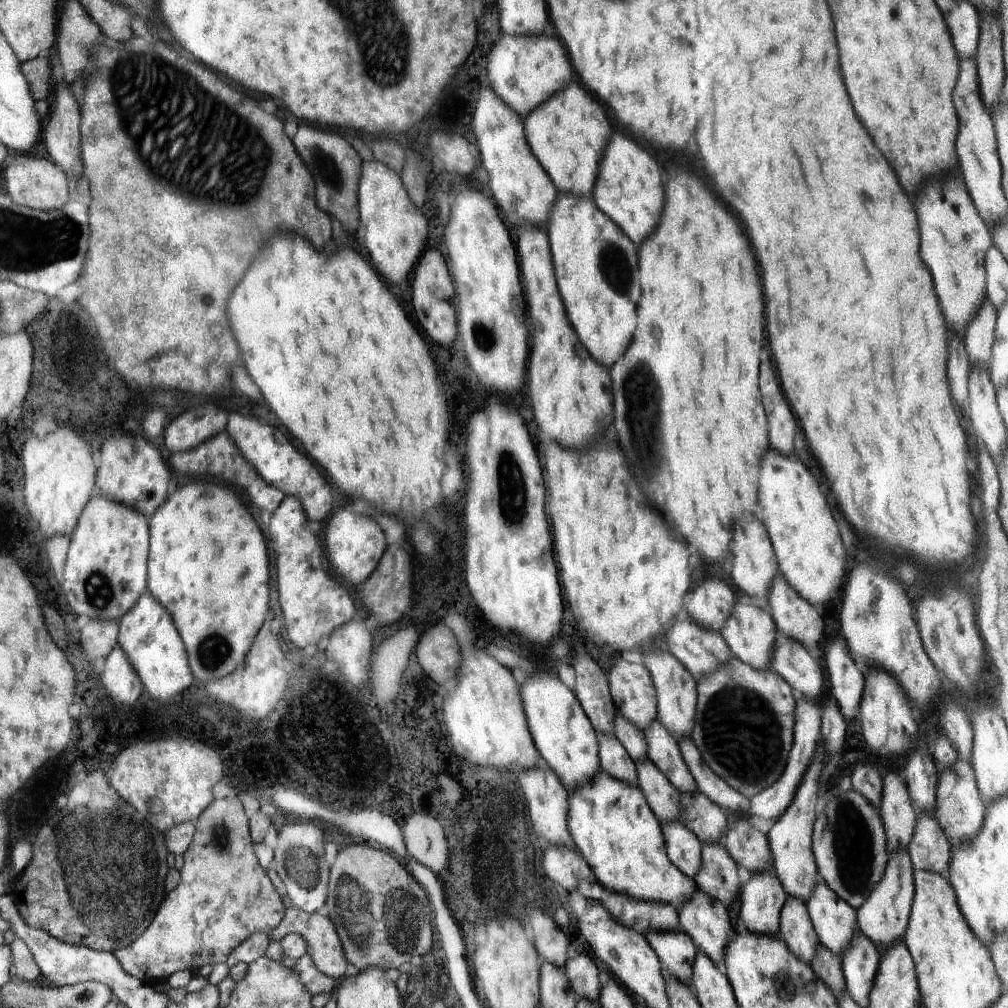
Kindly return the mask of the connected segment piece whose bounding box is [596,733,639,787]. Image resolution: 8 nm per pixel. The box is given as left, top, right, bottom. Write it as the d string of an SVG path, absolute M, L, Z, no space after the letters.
M596 733L601 770L630 786L639 786L635 762L616 737Z

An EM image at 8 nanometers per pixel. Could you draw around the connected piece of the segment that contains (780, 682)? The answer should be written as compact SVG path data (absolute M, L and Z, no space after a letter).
M732 656L727 663L711 675L704 675L697 682L697 699L694 728L691 740L704 762L728 786L752 798L772 786L784 772L793 745L796 694L793 688L774 670L753 669Z

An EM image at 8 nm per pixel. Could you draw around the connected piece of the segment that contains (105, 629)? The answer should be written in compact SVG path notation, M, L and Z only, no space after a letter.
M89 619L81 628L80 642L90 660L106 658L117 645L119 625L116 621Z

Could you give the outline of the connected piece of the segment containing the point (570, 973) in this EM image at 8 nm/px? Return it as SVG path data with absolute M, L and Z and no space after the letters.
M571 954L564 970L578 998L599 1000L601 984L598 969L592 959Z

